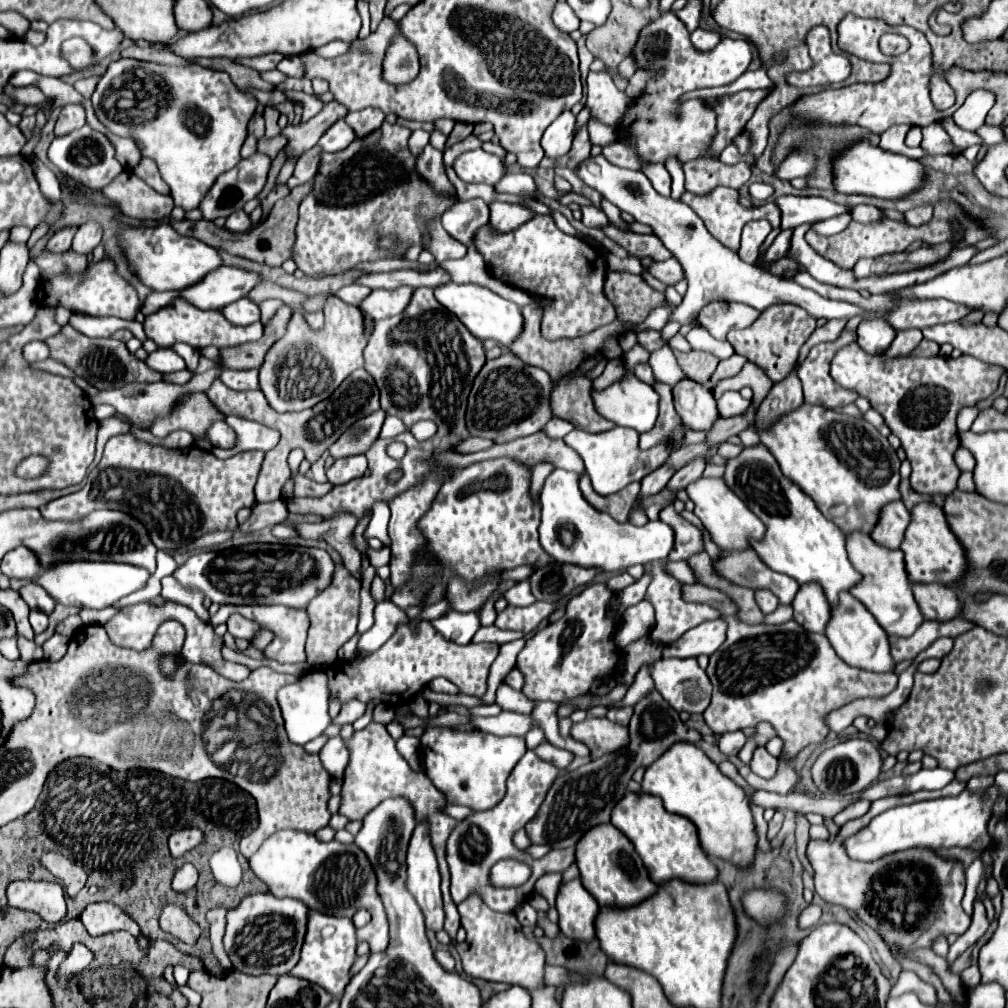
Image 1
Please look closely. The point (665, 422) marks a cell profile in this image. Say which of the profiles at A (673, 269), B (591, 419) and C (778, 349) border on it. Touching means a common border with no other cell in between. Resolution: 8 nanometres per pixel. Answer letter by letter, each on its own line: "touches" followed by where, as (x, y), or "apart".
A: apart
B: apart
C: apart

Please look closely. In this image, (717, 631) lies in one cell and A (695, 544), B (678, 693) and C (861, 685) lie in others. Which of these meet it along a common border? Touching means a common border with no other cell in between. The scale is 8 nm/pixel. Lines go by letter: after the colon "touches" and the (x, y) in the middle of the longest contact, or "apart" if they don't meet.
A: apart
B: touches (679, 657)
C: touches (724, 637)

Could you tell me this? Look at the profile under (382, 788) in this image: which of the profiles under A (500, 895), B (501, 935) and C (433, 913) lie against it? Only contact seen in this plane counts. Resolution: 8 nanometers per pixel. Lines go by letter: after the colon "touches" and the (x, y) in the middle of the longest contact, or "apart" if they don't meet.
A: touches (448, 865)
B: touches (459, 914)
C: touches (438, 868)

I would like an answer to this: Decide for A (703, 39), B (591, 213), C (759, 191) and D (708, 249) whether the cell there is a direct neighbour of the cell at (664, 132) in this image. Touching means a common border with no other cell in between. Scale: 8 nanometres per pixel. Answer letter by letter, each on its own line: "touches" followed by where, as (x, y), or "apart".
A: touches (700, 49)
B: apart
C: apart
D: touches (619, 165)

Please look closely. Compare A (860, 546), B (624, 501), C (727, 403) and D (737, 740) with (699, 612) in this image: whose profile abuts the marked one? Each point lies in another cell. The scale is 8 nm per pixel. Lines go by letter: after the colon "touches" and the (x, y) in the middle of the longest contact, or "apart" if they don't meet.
A: apart
B: apart
C: apart
D: apart

